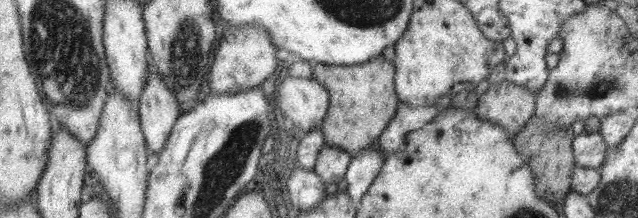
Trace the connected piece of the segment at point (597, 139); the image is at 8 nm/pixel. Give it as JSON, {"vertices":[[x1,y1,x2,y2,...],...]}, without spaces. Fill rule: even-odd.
{"vertices":[[584,130,574,136,572,147,578,166,600,170,608,148,600,132]]}

